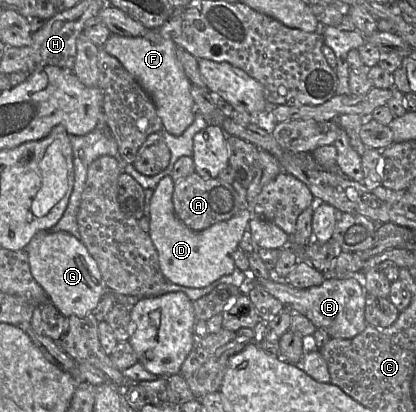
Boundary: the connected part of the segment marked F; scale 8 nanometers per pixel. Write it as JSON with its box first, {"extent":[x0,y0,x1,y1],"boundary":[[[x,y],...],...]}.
{"extent":[103,34,196,136],"boundary":[[[111,34],[103,46],[104,50],[115,57],[147,92],[156,107],[163,128],[176,136],[181,135],[192,124],[196,114],[194,100],[191,96],[192,84],[176,59],[177,47],[172,40],[164,39],[161,36],[149,39],[147,37],[126,37],[116,34]]]}

